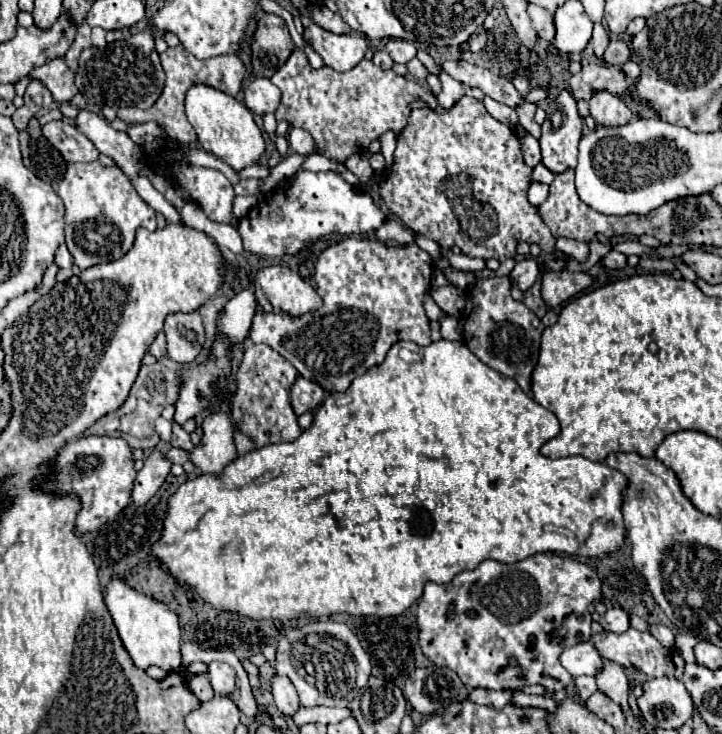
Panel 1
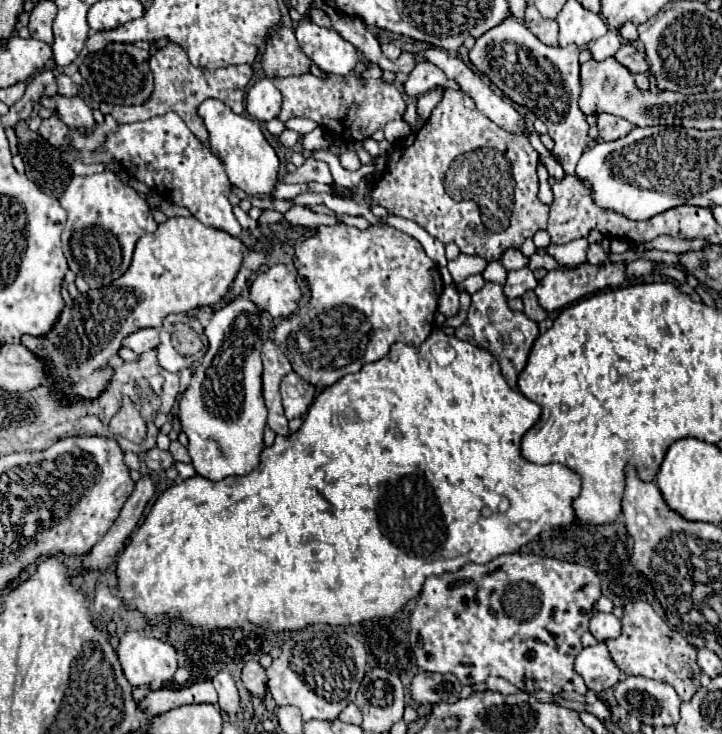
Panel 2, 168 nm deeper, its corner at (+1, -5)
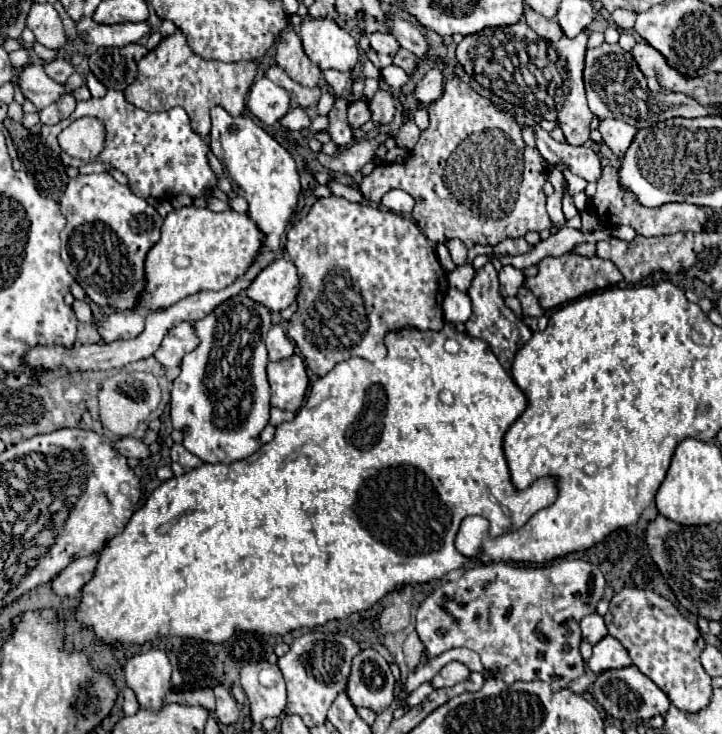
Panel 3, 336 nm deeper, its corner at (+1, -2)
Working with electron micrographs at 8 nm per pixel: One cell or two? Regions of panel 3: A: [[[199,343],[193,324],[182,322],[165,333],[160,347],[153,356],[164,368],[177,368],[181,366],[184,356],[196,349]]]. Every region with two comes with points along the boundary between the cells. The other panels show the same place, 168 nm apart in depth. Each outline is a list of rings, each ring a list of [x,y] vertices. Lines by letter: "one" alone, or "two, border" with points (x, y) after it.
A: one

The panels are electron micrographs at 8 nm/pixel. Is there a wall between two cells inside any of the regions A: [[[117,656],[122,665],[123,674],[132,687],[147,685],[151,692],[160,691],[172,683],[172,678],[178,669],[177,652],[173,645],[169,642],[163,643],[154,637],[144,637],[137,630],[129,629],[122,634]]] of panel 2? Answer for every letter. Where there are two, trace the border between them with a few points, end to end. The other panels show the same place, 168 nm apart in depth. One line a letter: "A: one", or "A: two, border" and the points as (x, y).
A: one

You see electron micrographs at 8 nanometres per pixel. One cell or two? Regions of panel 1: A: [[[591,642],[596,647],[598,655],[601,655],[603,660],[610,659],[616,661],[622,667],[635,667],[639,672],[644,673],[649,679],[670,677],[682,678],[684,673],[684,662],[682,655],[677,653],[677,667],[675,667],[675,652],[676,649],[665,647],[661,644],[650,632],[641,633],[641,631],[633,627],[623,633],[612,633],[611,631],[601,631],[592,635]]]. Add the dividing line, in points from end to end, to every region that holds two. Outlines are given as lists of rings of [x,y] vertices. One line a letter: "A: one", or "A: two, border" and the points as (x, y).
A: one

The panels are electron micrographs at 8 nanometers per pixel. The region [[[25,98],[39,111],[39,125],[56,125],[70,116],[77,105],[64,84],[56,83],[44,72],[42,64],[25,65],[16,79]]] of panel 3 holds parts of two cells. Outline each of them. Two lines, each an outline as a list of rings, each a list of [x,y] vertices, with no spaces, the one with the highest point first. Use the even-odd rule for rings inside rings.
[[[42,64],[25,65],[17,75],[16,82],[22,88],[25,98],[39,110],[56,103],[60,97],[69,93],[64,84],[56,83],[48,77]]]
[[[71,92],[60,97],[56,103],[44,107],[39,111],[39,125],[56,125],[60,121],[64,121],[70,116],[77,105],[76,99],[74,99]]]

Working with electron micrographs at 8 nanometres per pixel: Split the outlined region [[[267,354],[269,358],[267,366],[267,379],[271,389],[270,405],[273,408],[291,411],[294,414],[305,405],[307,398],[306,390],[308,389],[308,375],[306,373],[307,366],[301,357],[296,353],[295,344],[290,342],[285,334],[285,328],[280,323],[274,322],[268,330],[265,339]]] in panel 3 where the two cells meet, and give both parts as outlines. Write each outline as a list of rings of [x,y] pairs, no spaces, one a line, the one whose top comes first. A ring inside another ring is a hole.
[[[274,322],[270,326],[265,339],[265,346],[267,347],[269,362],[278,362],[296,354],[295,344],[289,341],[285,334],[285,328],[278,322]]]
[[[299,353],[278,362],[268,362],[271,407],[296,414],[305,405],[309,385],[306,369],[305,361]]]

